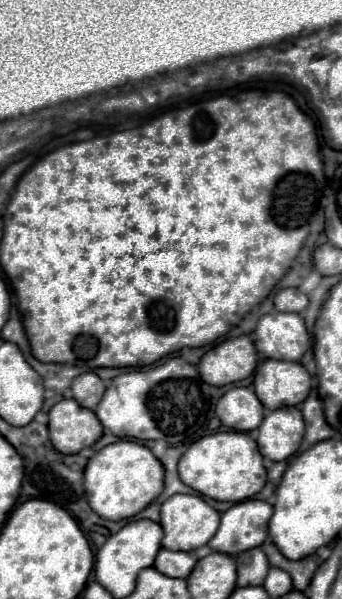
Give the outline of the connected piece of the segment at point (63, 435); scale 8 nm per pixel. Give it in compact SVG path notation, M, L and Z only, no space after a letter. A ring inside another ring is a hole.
M62 398L52 406L48 416L50 440L62 454L78 454L102 436L102 424L96 414L72 398Z

